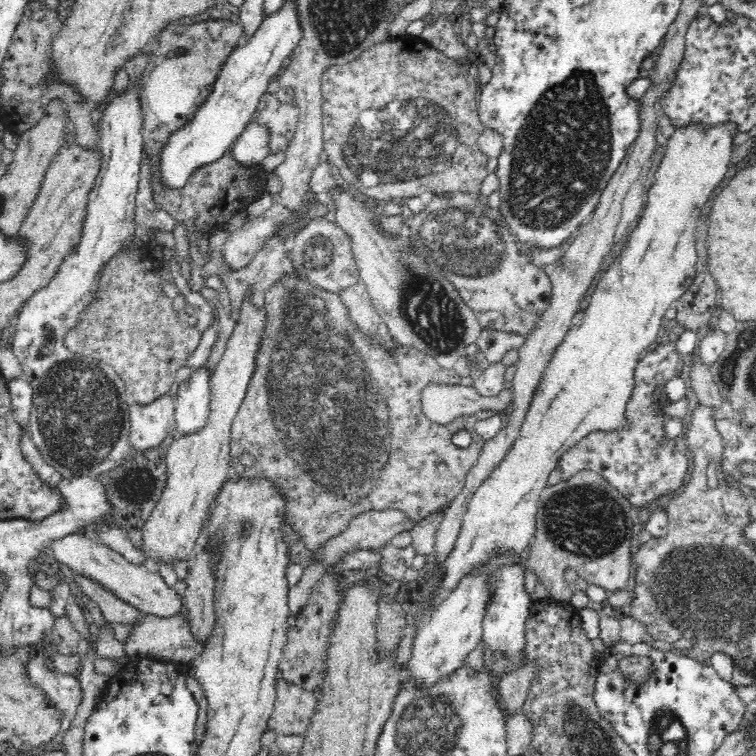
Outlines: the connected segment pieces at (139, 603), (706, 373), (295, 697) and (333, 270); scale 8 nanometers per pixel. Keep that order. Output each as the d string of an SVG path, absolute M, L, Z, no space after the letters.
M72 533L54 541L50 549L53 557L58 562L66 564L73 574L100 583L118 598L146 615L167 616L182 610L180 595L164 582L160 573L153 574L143 564L130 562L118 551L99 540L94 541L92 538Z
M695 360L690 372L691 387L697 394L697 399L701 405L708 408L722 408L726 402L722 398L721 390L718 384L711 376L709 366Z
M284 680L277 681L276 692L276 704L268 729L277 734L304 736L318 708L316 692L304 690Z
M320 218L310 222L295 234L289 249L298 273L302 273L302 277L310 278L311 282L326 291L339 294L360 281L353 240L333 218Z

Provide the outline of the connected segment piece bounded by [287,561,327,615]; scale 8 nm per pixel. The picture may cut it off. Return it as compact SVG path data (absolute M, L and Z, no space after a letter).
M322 562L312 563L306 570L300 580L294 585L290 585L287 592L287 603L289 604L289 614L298 615L301 608L306 606L314 585L326 574L327 566Z

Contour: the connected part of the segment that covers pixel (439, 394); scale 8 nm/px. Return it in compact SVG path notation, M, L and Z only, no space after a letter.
M432 384L422 392L424 414L438 424L454 423L460 415L474 415L481 410L502 410L513 404L513 389L500 390L498 394L482 396L475 386Z

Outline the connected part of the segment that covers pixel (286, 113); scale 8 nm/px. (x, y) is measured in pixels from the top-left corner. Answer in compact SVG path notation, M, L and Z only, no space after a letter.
M268 92L261 96L253 118L269 128L270 151L285 151L296 128L297 106L288 104L286 101L281 102L274 96L274 94Z

